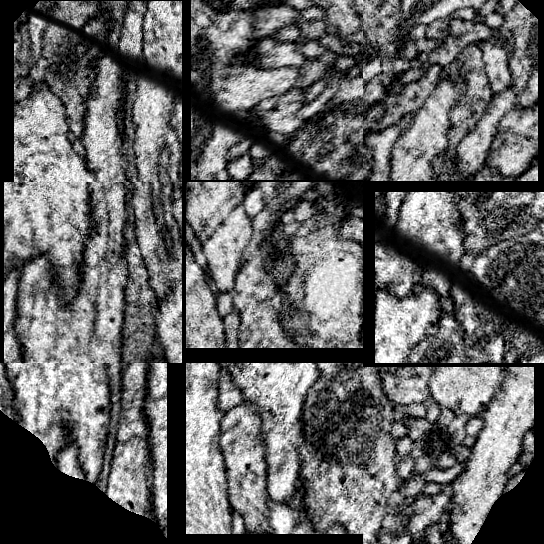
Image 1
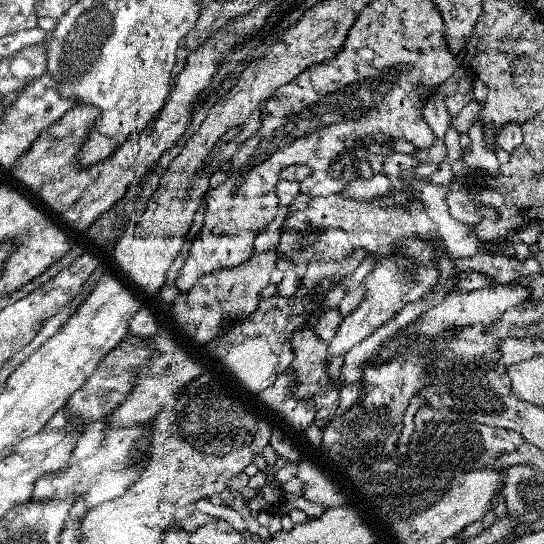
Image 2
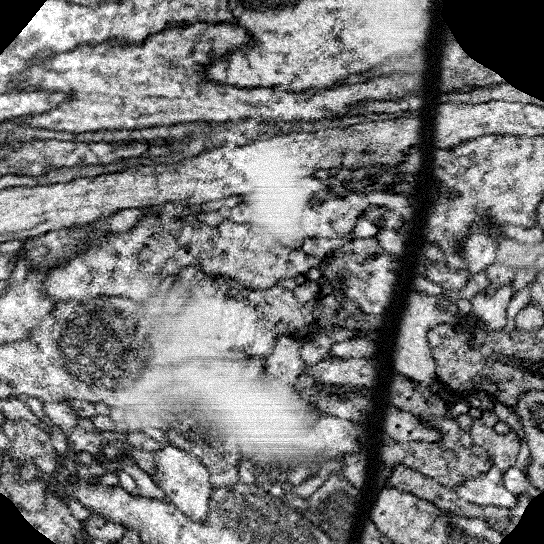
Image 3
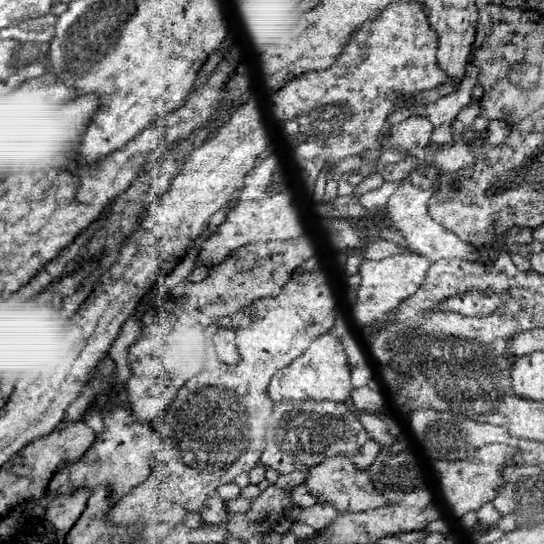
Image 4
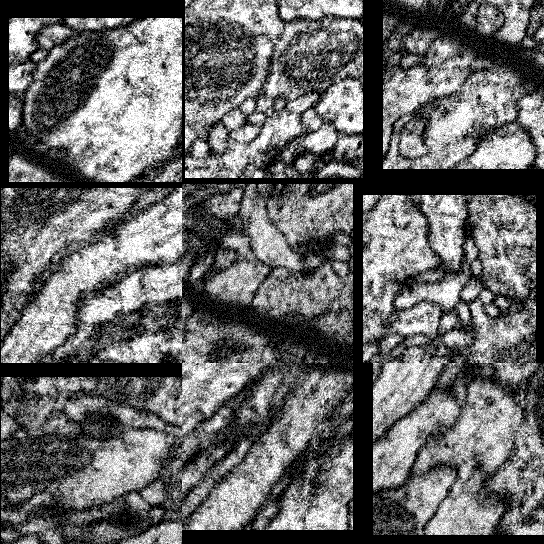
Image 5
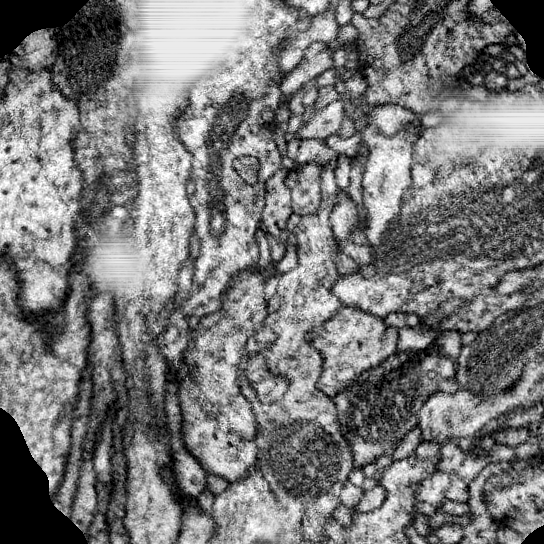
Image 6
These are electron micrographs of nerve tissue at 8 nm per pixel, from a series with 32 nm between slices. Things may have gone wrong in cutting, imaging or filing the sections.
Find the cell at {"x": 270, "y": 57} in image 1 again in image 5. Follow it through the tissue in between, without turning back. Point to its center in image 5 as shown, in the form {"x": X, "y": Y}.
{"x": 425, "y": 317}

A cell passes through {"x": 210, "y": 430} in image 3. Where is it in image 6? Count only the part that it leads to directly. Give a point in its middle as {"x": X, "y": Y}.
{"x": 375, "y": 409}

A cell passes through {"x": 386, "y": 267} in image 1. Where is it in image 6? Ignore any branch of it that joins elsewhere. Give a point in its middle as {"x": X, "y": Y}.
{"x": 467, "y": 232}

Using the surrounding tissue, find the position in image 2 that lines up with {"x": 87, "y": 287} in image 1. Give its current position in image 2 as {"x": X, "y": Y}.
{"x": 108, "y": 162}

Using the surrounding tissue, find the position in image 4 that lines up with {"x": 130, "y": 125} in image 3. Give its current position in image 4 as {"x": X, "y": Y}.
{"x": 59, "y": 249}

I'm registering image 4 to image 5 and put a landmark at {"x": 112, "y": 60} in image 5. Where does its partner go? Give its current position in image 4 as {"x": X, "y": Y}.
{"x": 135, "y": 12}

